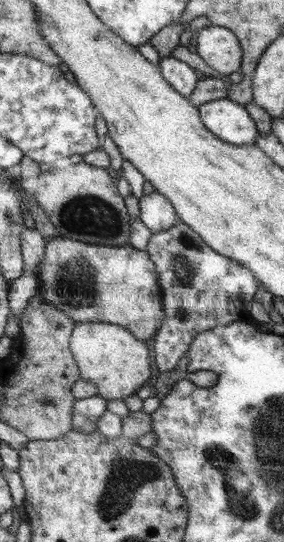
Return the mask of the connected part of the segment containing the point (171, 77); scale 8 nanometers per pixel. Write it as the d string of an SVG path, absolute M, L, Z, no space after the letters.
M171 56L161 59L159 68L164 73L166 81L182 96L189 98L193 95L199 83L196 69L189 67L184 61Z

